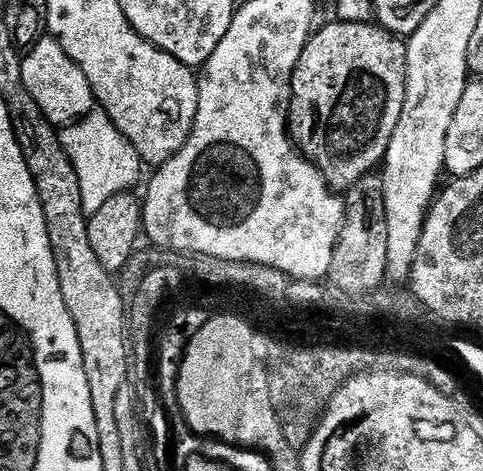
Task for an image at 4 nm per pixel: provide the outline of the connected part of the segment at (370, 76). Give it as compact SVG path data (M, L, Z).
M374 21L368 23L333 22L327 27L319 26L304 45L304 53L300 53L300 61L296 65L294 76L290 82L288 130L295 147L302 152L303 158L308 160L326 178L326 184L335 192L345 193L352 185L356 185L356 181L371 174L385 160L386 150L392 141L392 133L396 133L396 121L400 121L400 113L404 109L404 97L406 96L406 43L399 36Z

